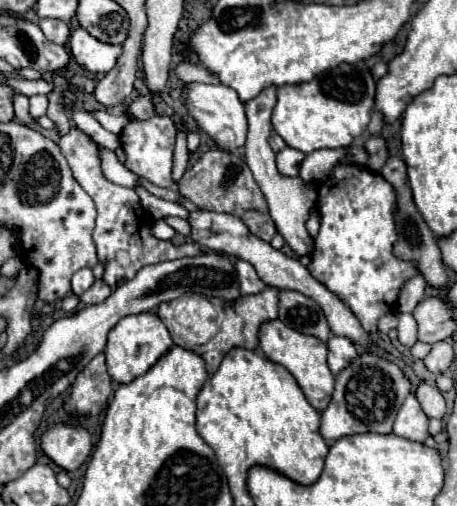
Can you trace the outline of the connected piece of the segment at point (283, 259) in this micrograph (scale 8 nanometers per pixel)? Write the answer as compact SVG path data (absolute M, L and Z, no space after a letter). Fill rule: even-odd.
M197 209L197 211L189 213L187 221L191 225L191 239L195 243L207 247L209 251L225 253L225 255L235 255L239 259L249 261L257 269L257 275L267 285L271 285L271 287L277 287L277 289L293 289L293 291L299 291L299 293L311 297L325 311L325 317L327 317L327 321L331 325L333 335L343 335L343 337L349 337L355 343L361 343L361 345L369 347L369 333L361 327L361 323L357 321L357 317L325 285L321 285L297 259L287 257L285 253L273 249L269 243L265 243L259 237L251 235L249 229L247 229L247 225L239 217L227 215L227 213L215 213L215 211Z

